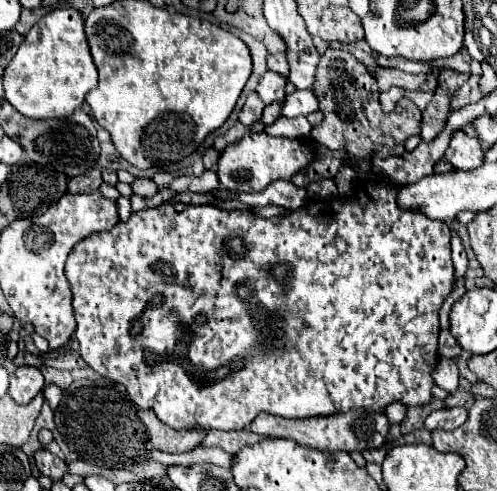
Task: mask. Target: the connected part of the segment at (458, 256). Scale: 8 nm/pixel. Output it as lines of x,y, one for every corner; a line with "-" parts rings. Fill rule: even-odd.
453,233
451,247
453,247
453,267
455,267
453,287
455,287
455,285
457,285
457,281
459,281
459,279
465,275
465,271
467,271
467,255
465,255
465,249
463,249
461,239
457,237
457,233

